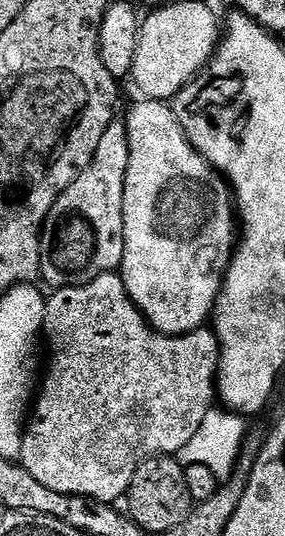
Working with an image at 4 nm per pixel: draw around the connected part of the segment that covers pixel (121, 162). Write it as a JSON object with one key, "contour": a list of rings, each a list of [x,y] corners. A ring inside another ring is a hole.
{"contour":[[[116,119],[109,123],[93,163],[77,175],[73,183],[59,196],[57,203],[47,216],[41,237],[41,281],[52,290],[68,289],[89,283],[106,273],[116,272],[123,264],[123,192],[125,191],[125,171],[129,171],[129,135],[126,120]]]}

